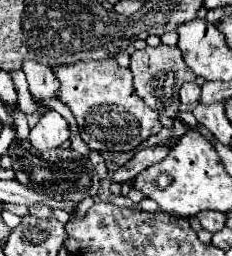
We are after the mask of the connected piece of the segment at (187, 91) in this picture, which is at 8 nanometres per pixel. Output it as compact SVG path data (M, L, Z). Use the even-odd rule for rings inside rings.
M195 82L183 84L183 86L181 86L181 90L179 90L181 104L187 104L187 106L197 104L197 102L199 102L199 96L201 96L201 88L199 88Z

